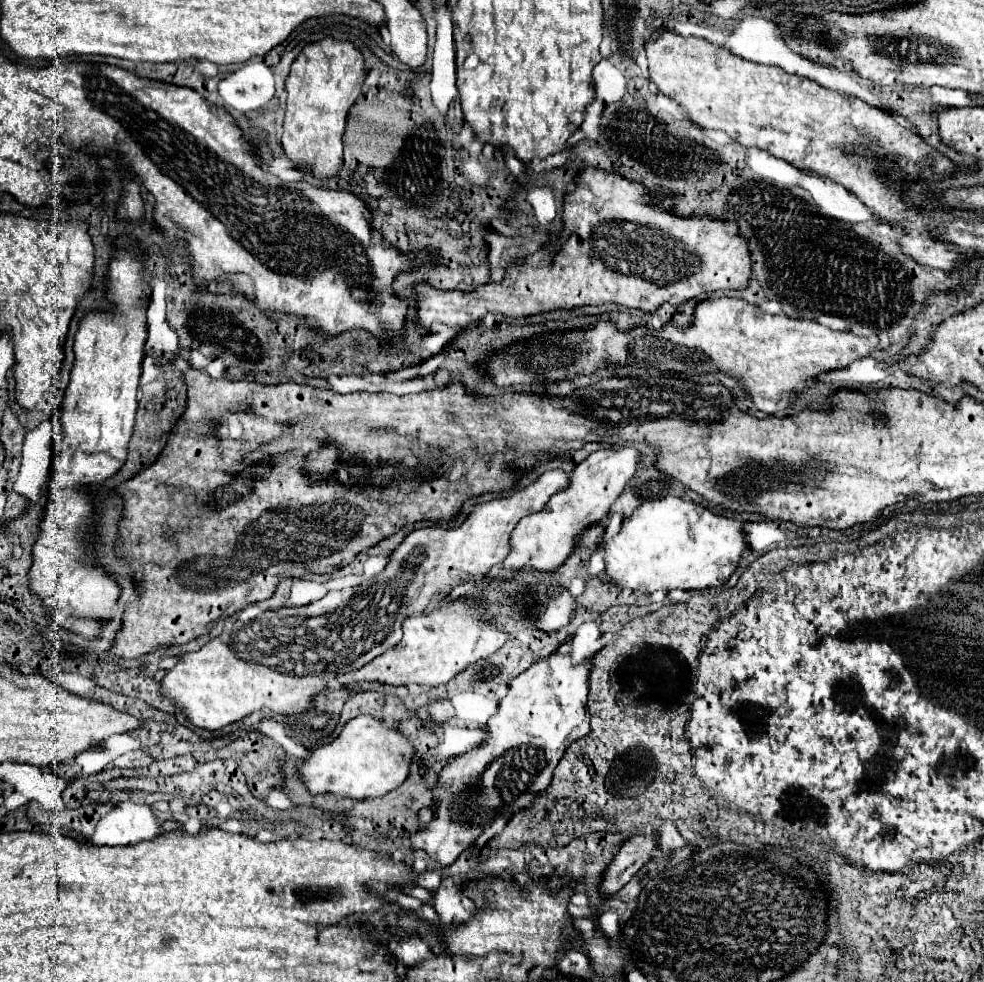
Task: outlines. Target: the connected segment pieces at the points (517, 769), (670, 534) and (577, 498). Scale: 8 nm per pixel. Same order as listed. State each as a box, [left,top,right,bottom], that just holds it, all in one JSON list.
[[409,653,591,867],[599,497,745,593],[493,447,641,577]]

